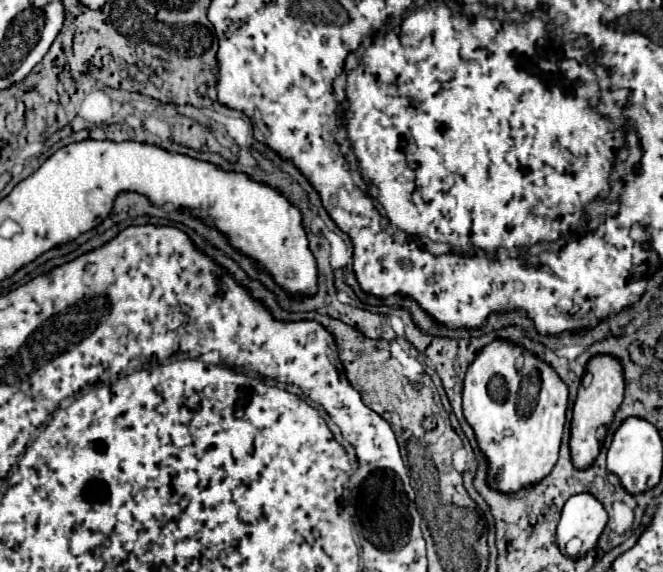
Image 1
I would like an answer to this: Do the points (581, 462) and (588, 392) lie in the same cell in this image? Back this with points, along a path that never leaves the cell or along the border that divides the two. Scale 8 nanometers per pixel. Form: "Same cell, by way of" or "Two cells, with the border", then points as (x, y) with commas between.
Same cell, by way of (588, 445)

